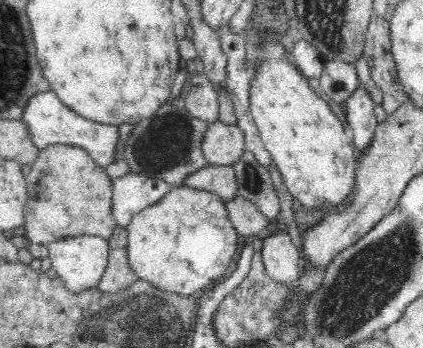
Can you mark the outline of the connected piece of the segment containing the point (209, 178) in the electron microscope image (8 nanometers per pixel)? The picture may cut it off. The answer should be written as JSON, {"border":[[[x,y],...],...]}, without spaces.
{"border":[[[208,164],[206,168],[192,174],[186,185],[215,192],[224,202],[235,200],[239,194],[238,174],[234,166]]]}

